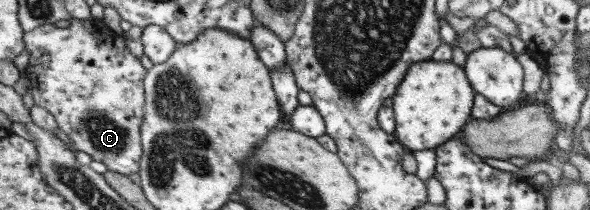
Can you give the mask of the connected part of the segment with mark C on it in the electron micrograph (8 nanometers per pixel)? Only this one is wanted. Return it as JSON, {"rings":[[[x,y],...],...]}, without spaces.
{"rings":[[[70,18],[69,21],[71,23],[66,28],[46,24],[25,32],[30,65],[24,72],[31,83],[30,92],[34,103],[40,104],[55,116],[60,129],[74,142],[76,151],[85,152],[96,162],[102,162],[107,169],[117,171],[121,175],[139,174],[143,158],[141,128],[147,102],[145,77],[149,69],[142,65],[138,56],[130,53],[130,48],[118,43],[122,41],[122,34],[118,35],[112,29],[108,47],[108,27],[102,19]]]}

